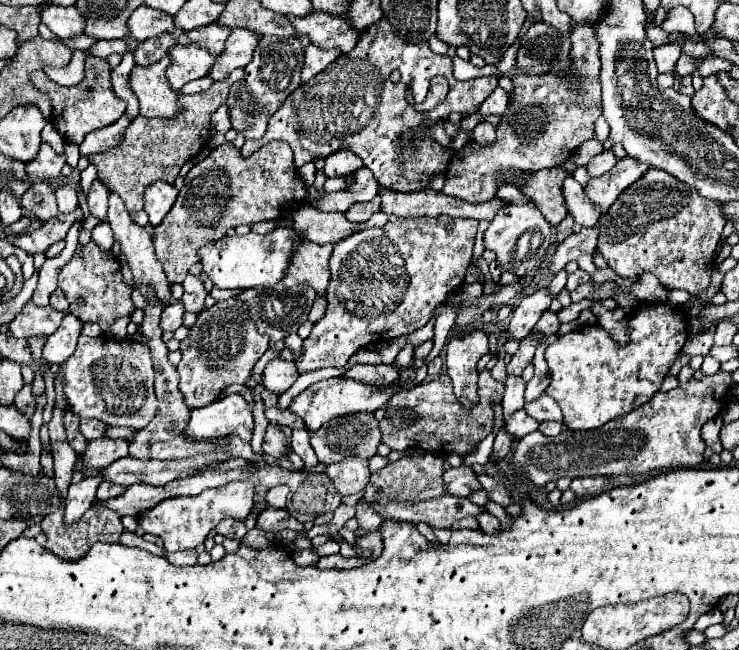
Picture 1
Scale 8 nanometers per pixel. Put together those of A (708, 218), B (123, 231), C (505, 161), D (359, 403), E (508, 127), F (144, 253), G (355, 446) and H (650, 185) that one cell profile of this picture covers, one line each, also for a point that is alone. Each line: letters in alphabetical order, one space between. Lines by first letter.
A H
B F
C E
D
G

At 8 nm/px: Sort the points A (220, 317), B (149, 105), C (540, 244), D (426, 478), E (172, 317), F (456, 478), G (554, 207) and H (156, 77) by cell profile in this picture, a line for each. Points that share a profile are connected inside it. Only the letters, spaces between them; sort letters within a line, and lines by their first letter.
A
B H
C
D
E
F
G

